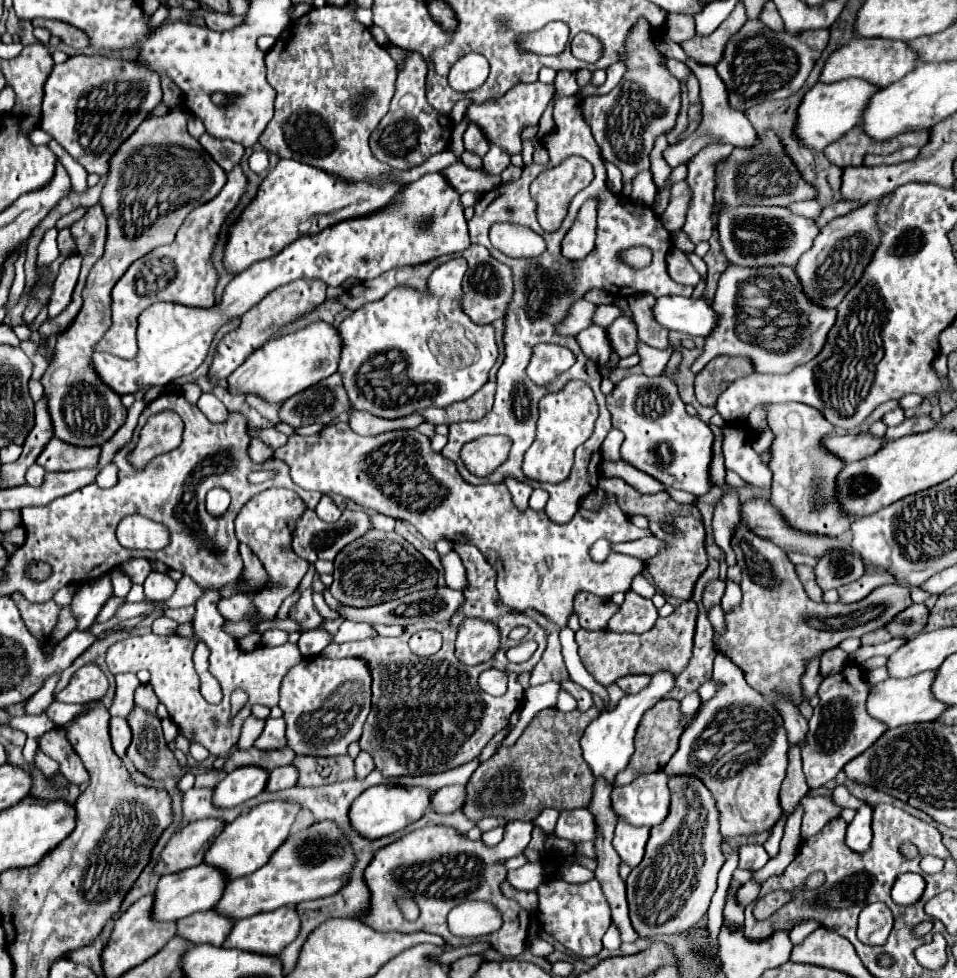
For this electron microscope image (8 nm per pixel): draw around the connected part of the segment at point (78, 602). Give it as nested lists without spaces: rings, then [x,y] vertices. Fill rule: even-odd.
[[[106,573],[98,579],[92,579],[80,587],[72,599],[72,611],[78,621],[78,629],[90,627],[104,603],[112,597],[112,573]]]

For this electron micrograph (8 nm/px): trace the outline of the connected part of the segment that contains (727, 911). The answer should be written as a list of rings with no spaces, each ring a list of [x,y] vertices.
[[[732,893],[730,901],[728,901],[728,903],[726,903],[726,907],[724,907],[724,917],[726,917],[728,921],[736,921],[736,923],[740,923],[740,925],[742,925],[742,921],[744,921],[744,909],[736,905],[734,893]]]

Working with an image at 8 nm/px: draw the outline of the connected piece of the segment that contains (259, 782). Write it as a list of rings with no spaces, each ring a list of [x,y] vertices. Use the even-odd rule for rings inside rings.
[[[242,767],[228,773],[216,787],[212,795],[212,803],[218,809],[232,809],[258,793],[264,791],[264,783],[268,779],[268,771],[260,767]]]

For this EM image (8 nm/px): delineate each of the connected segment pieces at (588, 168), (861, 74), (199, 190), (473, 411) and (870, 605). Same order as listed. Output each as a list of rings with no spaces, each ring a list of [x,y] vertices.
[[[572,155],[572,157],[566,157],[560,165],[552,167],[552,169],[546,169],[544,173],[540,173],[534,183],[532,183],[532,197],[536,199],[538,203],[538,221],[540,225],[544,227],[544,231],[556,231],[566,215],[566,207],[568,203],[572,201],[572,197],[582,191],[584,187],[588,187],[588,183],[592,181],[592,165],[590,161],[586,161],[584,157],[578,157],[578,155]]]
[[[852,39],[844,47],[836,49],[824,63],[820,83],[836,83],[842,79],[858,77],[864,79],[876,87],[888,87],[890,83],[900,81],[906,73],[910,73],[918,65],[916,55],[908,49],[906,43],[900,41],[890,41],[890,39]]]
[[[180,105],[166,115],[144,119],[110,157],[108,177],[100,197],[108,221],[106,251],[86,279],[80,313],[70,327],[58,335],[50,365],[40,379],[54,437],[64,443],[80,447],[104,445],[126,419],[126,407],[120,403],[120,395],[108,391],[108,387],[92,375],[92,367],[88,367],[92,347],[110,323],[112,287],[136,259],[160,245],[172,243],[188,211],[192,211],[196,203],[208,203],[214,199],[226,183],[226,173],[188,133],[188,117],[188,107]]]
[[[488,381],[484,387],[480,387],[480,391],[476,391],[476,395],[472,395],[472,399],[460,401],[460,403],[452,403],[444,409],[422,409],[418,411],[418,415],[424,417],[426,423],[438,425],[450,425],[450,423],[458,423],[458,421],[478,421],[482,419],[494,403],[494,393],[496,393],[496,383]]]
[[[744,521],[736,525],[730,547],[742,569],[740,587],[744,597],[740,607],[726,615],[726,635],[716,637],[714,643],[720,653],[744,671],[752,689],[772,699],[778,693],[786,693],[794,703],[800,703],[800,675],[804,673],[806,659],[836,647],[848,637],[862,637],[868,631],[880,629],[892,615],[898,615],[912,603],[910,589],[900,585],[876,587],[868,597],[852,605],[816,603],[804,593],[786,553],[768,543],[768,539],[752,533]]]

